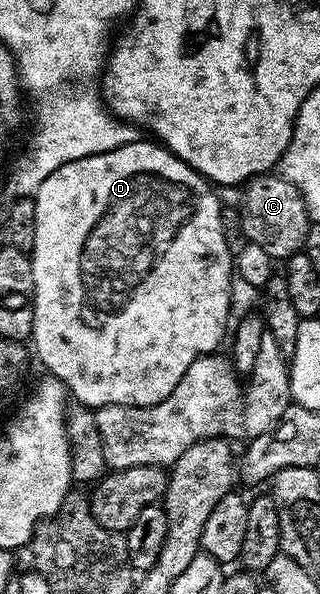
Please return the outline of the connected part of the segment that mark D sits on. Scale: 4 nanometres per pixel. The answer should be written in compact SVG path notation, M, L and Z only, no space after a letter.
M140 141L130 143L124 147L113 149L109 153L97 153L93 157L81 157L81 161L69 161L65 165L61 165L61 169L57 169L57 173L49 173L49 177L45 177L45 181L41 181L41 189L37 189L37 193L33 196L35 208L37 209L37 237L33 237L33 249L30 251L31 268L33 269L33 285L35 286L35 312L33 313L33 329L31 330L31 339L35 343L35 351L39 354L39 359L48 367L50 374L62 381L64 387L72 396L75 395L80 404L84 407L98 409L105 405L129 405L130 407L148 407L154 403L165 401L165 397L169 397L169 393L173 393L173 389L177 389L177 381L181 381L181 377L185 377L185 369L189 369L189 365L193 365L193 361L200 359L202 355L210 355L216 350L215 347L223 339L223 334L228 334L227 321L232 318L230 313L231 303L231 286L233 284L233 257L229 253L229 249L225 245L225 233L221 229L221 217L223 216L223 207L219 199L215 196L216 188L212 186L208 180L204 179L199 172L194 171L185 161L177 158L172 151L168 151L166 147L158 142Z

